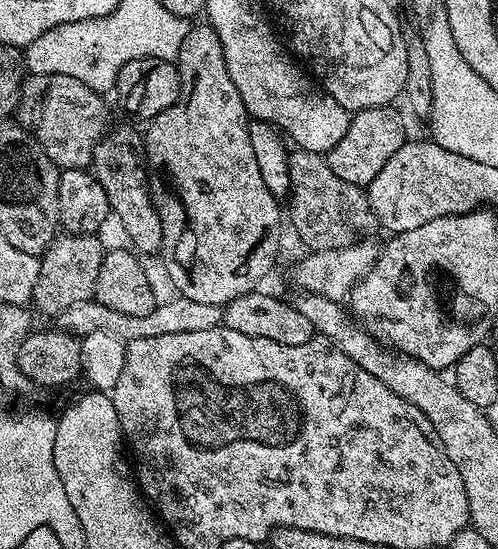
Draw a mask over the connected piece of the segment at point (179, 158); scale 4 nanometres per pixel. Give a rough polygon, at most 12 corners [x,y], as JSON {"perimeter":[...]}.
{"perimeter":[[211,24],[143,133],[164,268],[226,305],[278,264],[281,201]]}

